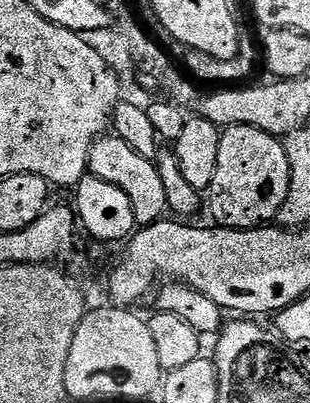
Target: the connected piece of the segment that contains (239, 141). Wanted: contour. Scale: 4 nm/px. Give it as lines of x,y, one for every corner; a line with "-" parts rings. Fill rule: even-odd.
229,126
220,135
218,144
218,169
206,191
206,210
212,213
217,227
226,230
254,230
277,221
282,204
290,192
290,160
284,151
283,141
273,134
253,126

